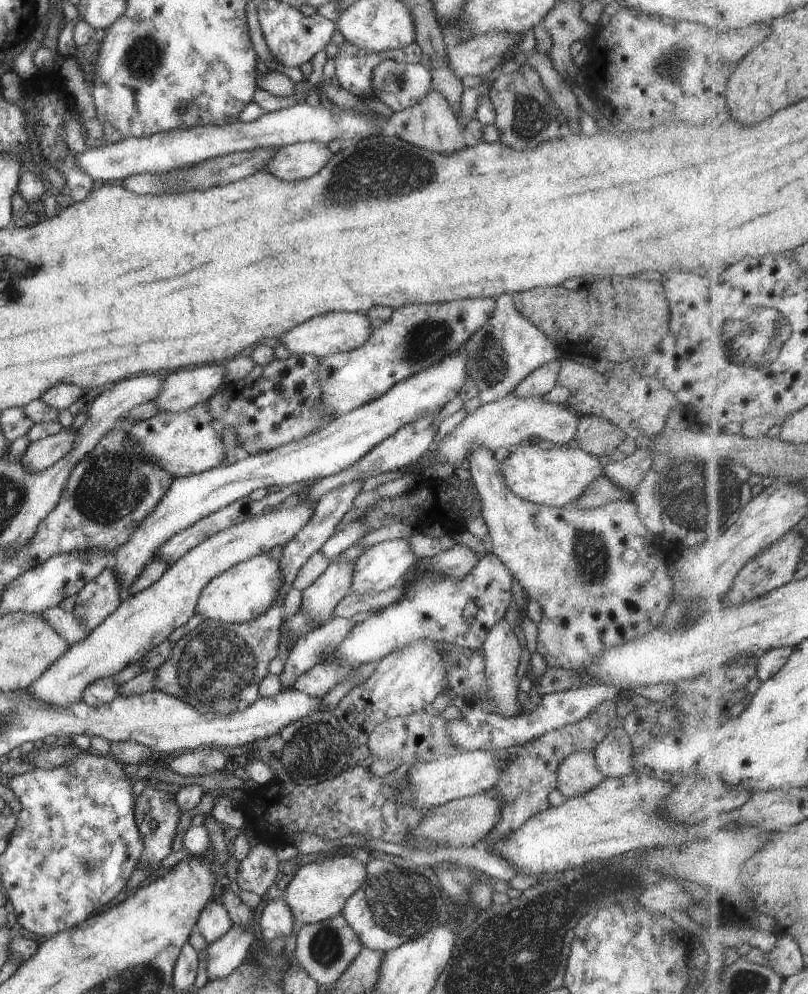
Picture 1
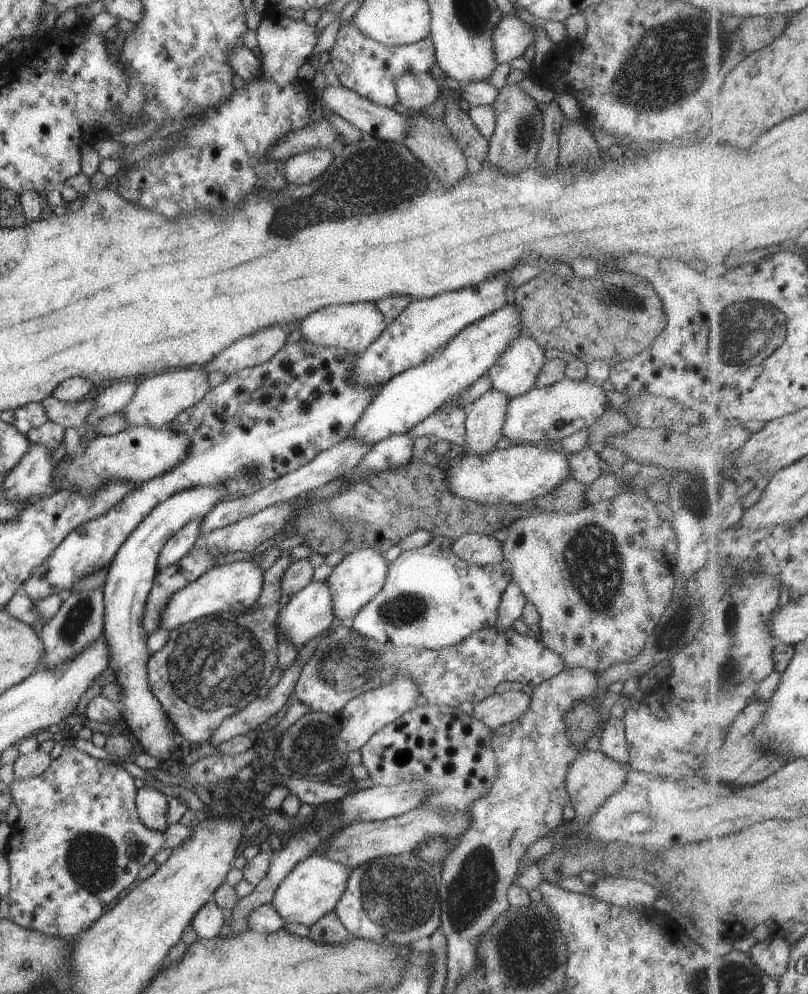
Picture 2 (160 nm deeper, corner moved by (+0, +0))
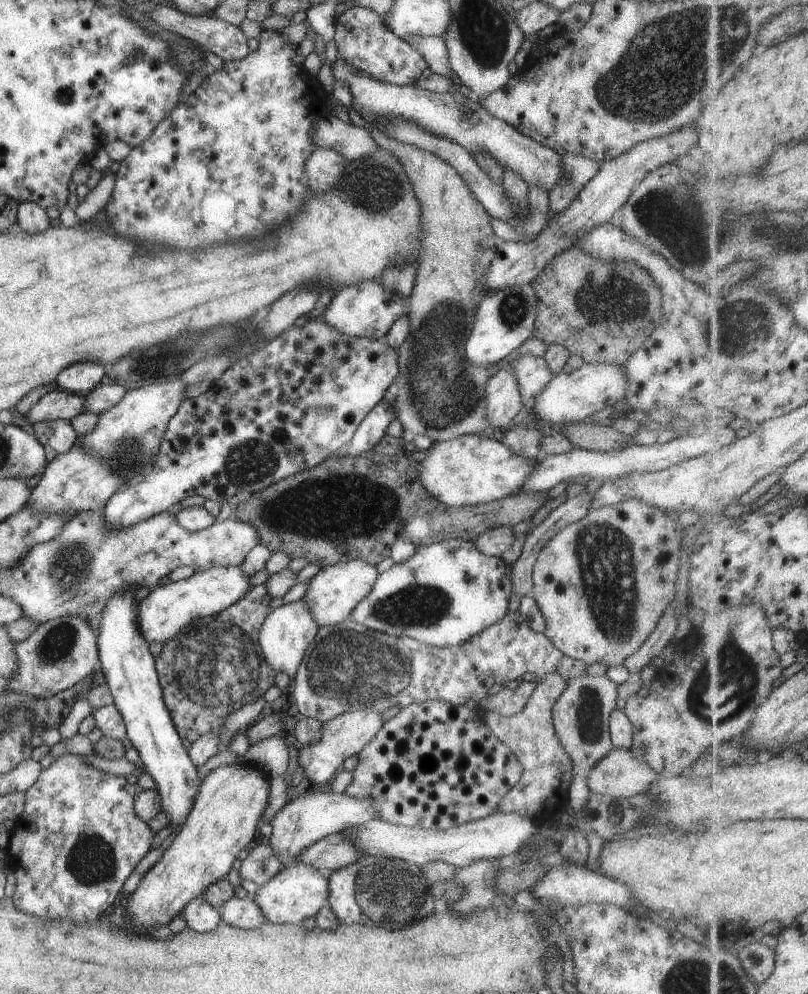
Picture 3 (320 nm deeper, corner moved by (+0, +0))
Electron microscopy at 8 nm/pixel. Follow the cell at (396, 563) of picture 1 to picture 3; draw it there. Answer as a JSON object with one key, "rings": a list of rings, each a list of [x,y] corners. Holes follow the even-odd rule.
{"rings":[[[351,559],[319,569],[310,579],[302,599],[312,612],[314,621],[320,627],[339,624],[347,618],[351,609],[369,592],[378,573],[375,566],[361,559]]]}

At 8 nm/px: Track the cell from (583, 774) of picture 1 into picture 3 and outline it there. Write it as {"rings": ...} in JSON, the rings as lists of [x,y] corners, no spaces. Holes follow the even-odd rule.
{"rings":[[[612,748],[590,768],[587,786],[591,793],[611,798],[645,793],[660,776],[627,749]]]}

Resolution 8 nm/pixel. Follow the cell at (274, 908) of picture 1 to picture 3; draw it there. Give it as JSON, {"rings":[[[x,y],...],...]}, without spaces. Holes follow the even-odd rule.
{"rings":[[[231,895],[218,908],[221,923],[239,927],[240,929],[254,929],[265,922],[261,909],[251,898],[238,898]]]}

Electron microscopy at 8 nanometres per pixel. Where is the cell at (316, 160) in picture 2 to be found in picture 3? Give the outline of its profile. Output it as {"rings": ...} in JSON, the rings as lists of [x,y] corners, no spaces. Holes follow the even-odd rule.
{"rings":[[[317,147],[310,152],[304,164],[304,173],[307,179],[308,187],[315,193],[324,193],[330,187],[333,187],[344,173],[343,166],[349,160],[344,159],[341,154],[327,147]]]}

